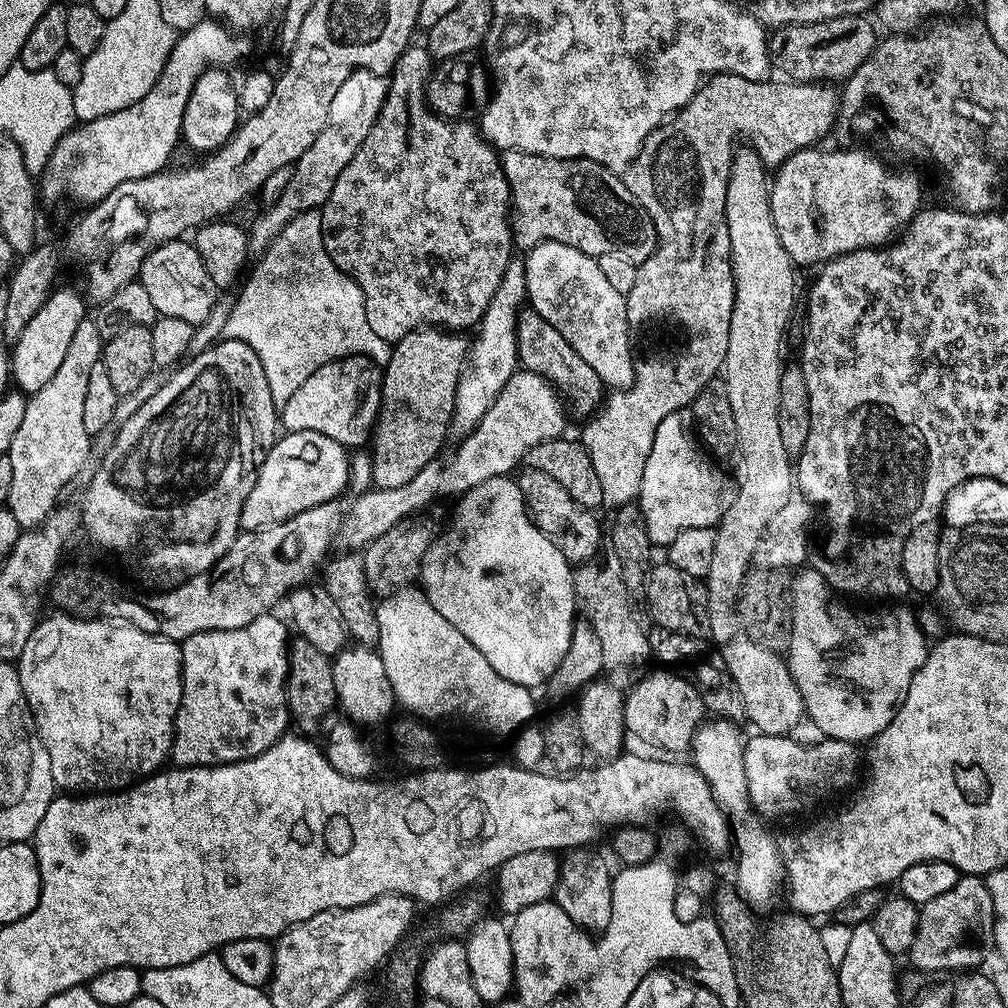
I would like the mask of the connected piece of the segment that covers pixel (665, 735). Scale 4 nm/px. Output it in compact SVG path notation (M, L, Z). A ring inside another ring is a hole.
M674 670L662 671L666 672L652 672L640 681L637 679L627 689L629 692L624 696L624 726L629 737L637 736L642 743L661 748L664 751L661 753L687 753L697 730L706 719L704 696L690 681L683 680L676 672L670 672Z

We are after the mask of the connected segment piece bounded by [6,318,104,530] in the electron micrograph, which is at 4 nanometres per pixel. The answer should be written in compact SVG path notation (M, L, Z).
M86 318L78 330L74 330L74 338L54 378L50 378L42 390L27 397L26 415L22 426L14 430L7 455L14 475L6 508L14 514L21 529L35 530L43 525L61 503L64 487L83 470L88 460L90 434L82 423L82 409L90 370L101 363L103 351L104 341L98 334L95 319Z

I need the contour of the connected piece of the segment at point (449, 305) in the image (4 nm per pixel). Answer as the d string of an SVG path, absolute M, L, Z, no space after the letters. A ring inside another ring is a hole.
M409 46L398 58L395 68L390 73L388 96L376 115L376 123L366 134L362 146L346 162L342 174L334 182L334 190L330 190L330 198L326 198L324 207L319 209L320 233L326 254L355 282L364 295L366 306L366 322L370 322L370 330L378 334L378 338L395 342L406 334L419 328L442 328L453 332L463 333L464 328L475 329L484 317L484 311L494 298L494 290L498 290L498 282L502 282L502 274L506 271L513 259L514 245L512 242L512 226L510 223L510 201L512 195L508 189L508 179L504 173L504 166L497 149L493 148L483 136L475 123L467 124L464 118L448 119L437 116L426 103L426 85L428 77L432 75L434 58L428 53L427 47Z

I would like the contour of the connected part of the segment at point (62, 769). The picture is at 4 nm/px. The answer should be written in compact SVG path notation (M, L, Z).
M71 614L56 615L60 616L52 616L49 620L44 618L37 623L18 661L22 694L26 694L28 709L32 712L32 721L36 724L36 733L50 758L53 785L68 794L99 794L129 787L133 782L152 775L169 759L172 739L176 733L178 706L182 702L180 644L161 636L146 634L138 630L138 626L130 626L121 620L81 620Z

